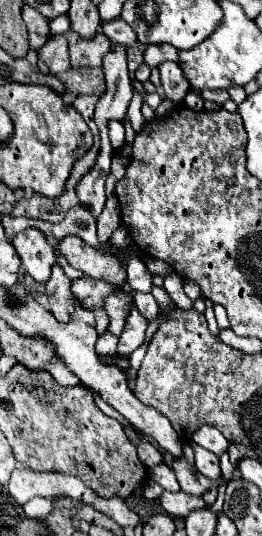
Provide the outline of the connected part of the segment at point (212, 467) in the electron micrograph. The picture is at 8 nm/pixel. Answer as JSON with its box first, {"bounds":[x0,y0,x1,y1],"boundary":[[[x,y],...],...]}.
{"bounds":[193,444,221,480],"boundary":[[[193,444],[193,450],[195,450],[197,470],[199,470],[203,476],[207,476],[209,480],[219,480],[219,478],[221,478],[219,458],[217,458],[213,452],[209,452],[209,450],[205,450],[205,448],[197,446],[197,444]]]}

